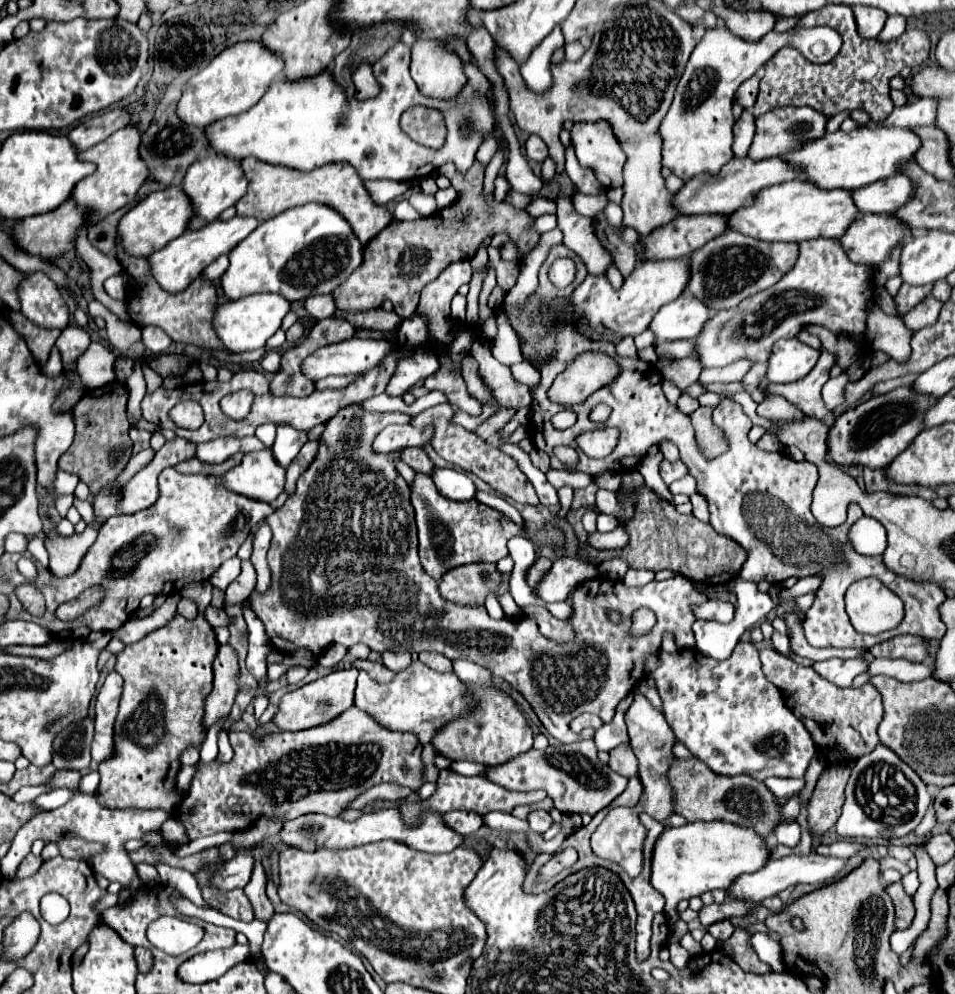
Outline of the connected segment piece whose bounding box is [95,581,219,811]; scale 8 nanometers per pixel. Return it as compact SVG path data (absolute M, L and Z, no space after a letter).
M209 581L185 585L180 594L199 605L199 615L193 621L175 615L165 627L137 643L125 645L117 655L115 669L123 675L125 683L115 719L115 753L99 763L101 783L95 799L103 807L173 811L179 805L181 795L171 795L175 775L169 775L169 767L177 763L179 753L187 745L201 745L205 739L201 721L203 701L211 691L213 661L219 653L215 631L203 617L203 609L212 599L212 589Z

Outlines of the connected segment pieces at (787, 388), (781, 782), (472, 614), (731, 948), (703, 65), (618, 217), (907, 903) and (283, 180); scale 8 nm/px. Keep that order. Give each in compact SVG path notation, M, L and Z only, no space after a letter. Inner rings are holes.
M821 349L821 357L817 365L811 369L811 373L807 373L807 377L793 383L785 383L785 385L769 383L767 393L783 395L789 403L799 407L805 415L815 417L823 421L827 427L831 427L835 415L829 409L825 409L821 401L821 387L829 381L829 371L833 365L837 365L837 357L831 351Z
M769 777L765 779L765 785L775 793L775 797L789 797L797 795L803 791L805 779L779 779L779 777Z
M345 405L339 409L339 413L325 423L321 437L325 449L319 449L315 461L307 467L303 477L299 477L297 491L285 501L281 509L265 519L273 531L273 541L267 553L271 587L265 593L253 591L251 605L257 617L265 623L267 637L275 649L281 653L291 653L297 647L307 647L317 655L333 643L347 647L365 643L379 653L435 651L451 661L473 661L489 669L493 677L499 677L517 689L533 707L549 735L561 743L573 743L577 737L573 731L569 731L569 723L585 711L611 721L619 701L633 691L637 681L647 677L647 655L661 649L665 633L675 637L679 649L695 647L695 635L691 633L691 627L697 617L693 615L693 605L707 603L709 599L695 591L691 581L683 575L667 581L651 581L643 587L627 587L623 581L611 581L607 577L581 583L569 597L573 613L567 623L575 629L575 641L571 641L571 645L547 641L533 617L521 617L517 621L495 621L487 615L485 607L465 607L445 601L437 591L437 583L421 569L417 557L417 527L411 505L411 487L395 467L393 459L397 457L381 459L373 451L373 439L391 423L409 425L411 417L405 413L369 413L361 405ZM639 607L649 607L657 615L657 625L653 633L641 639L629 639L629 621L625 627L615 625L609 619L607 609L617 611L621 617L629 619L629 615Z
M737 927L735 933L727 941L717 945L717 949L721 949L721 951L725 949L725 953L729 957L733 957L743 967L743 971L749 971L749 973L767 973L767 971L771 971L757 957L757 953L753 951L753 947L751 947L751 933L747 929L743 929L743 927Z
M727 27L705 29L705 35L699 39L693 49L685 73L677 85L675 99L661 123L663 137L663 165L669 167L683 181L699 173L719 173L721 167L733 157L733 95L743 81L753 77L765 63L779 51L783 45L795 45L801 55L813 63L829 63L841 49L841 37L831 27L795 27L785 33L769 31L757 43L743 41L735 37Z
M609 201L604 209L604 213L610 225L613 225L613 227L622 226L623 212L619 205Z
M891 883L891 885L887 885L885 891L891 897L893 907L895 907L895 927L899 931L907 929L911 925L911 921L913 921L913 915L915 915L913 899L903 891L901 883Z
M247 157L241 161L241 169L249 181L245 197L235 203L237 215L241 217L255 217L259 221L267 221L291 207L305 205L305 203L319 203L319 205L327 205L335 209L337 213L341 213L363 245L371 241L391 221L391 215L383 207L371 201L371 197L363 189L363 179L355 173L355 169L351 169L351 165L345 165L345 163L343 165L323 165L315 171L303 173L297 169L267 165L263 161L255 161L253 157Z

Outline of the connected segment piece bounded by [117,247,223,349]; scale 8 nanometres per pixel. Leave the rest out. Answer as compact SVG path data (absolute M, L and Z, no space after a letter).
M117 247L117 257L123 265L123 269L133 277L133 281L137 283L139 291L137 295L131 299L129 303L129 313L131 319L135 321L135 325L155 325L161 327L173 341L183 341L183 343L193 343L197 347L203 345L203 349L223 349L221 341L217 339L213 327L211 327L211 319L215 313L215 299L217 299L217 289L211 281L203 281L203 279L195 279L189 289L181 291L181 293L167 293L163 291L155 279L149 275L149 263L143 257L129 257L123 253L121 247Z

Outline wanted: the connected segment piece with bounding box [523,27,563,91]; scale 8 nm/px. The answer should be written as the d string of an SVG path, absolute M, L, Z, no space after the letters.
M555 27L543 45L539 45L523 65L523 79L531 91L547 91L547 87L553 85L551 55L559 47L563 47L563 33L559 27Z

